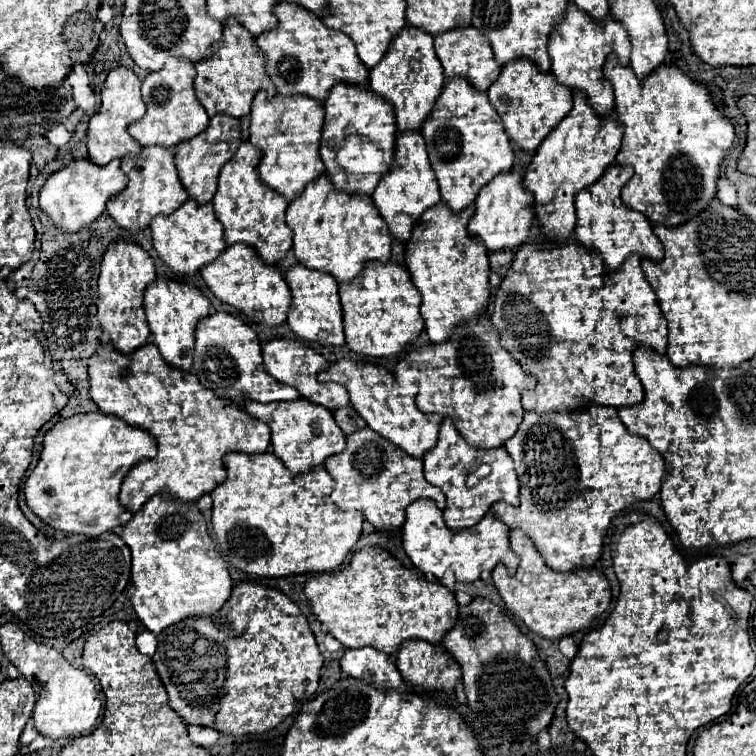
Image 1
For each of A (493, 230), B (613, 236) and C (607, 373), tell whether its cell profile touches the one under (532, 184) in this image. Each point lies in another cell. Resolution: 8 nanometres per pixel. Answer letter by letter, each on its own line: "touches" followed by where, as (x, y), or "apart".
A: touches (530, 193)
B: touches (582, 190)
C: touches (559, 241)

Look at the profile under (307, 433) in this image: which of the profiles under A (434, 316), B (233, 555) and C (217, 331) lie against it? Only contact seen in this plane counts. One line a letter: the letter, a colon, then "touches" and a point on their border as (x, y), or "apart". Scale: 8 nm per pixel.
A: apart
B: touches (288, 468)
C: touches (270, 402)

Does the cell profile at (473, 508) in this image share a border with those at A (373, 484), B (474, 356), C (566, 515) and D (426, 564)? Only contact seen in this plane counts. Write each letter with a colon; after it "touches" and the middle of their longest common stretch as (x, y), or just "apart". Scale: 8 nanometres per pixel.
A: touches (434, 484)
B: touches (465, 438)
C: touches (517, 478)
D: touches (461, 529)

